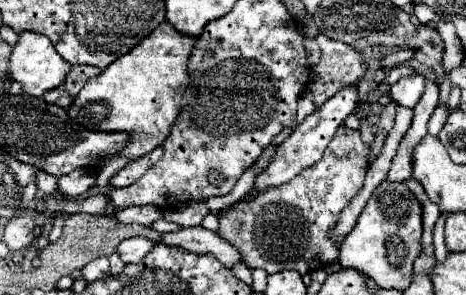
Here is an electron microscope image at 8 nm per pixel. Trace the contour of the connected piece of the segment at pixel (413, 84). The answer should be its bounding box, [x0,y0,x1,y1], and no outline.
[389,75,423,109]

